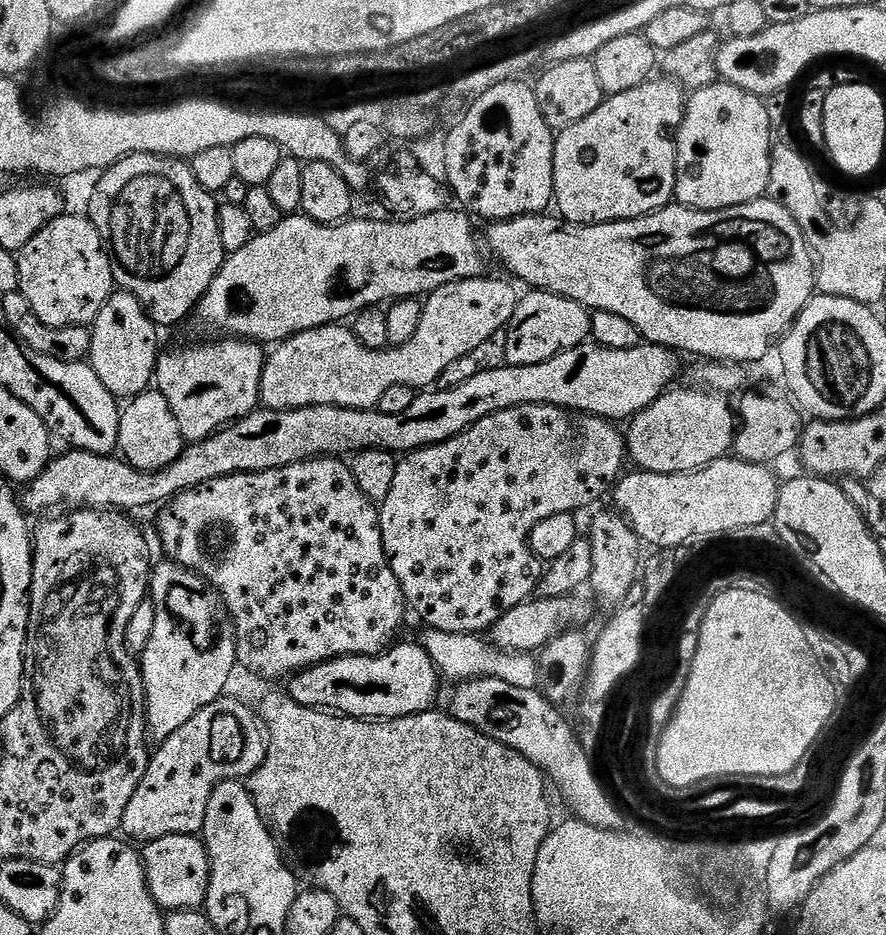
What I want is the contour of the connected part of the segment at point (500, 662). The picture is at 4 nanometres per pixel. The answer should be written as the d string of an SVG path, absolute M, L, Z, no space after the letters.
M429 627L423 629L423 631L421 636L418 636L418 642L427 650L437 669L447 679L448 677L454 678L453 680L494 677L523 688L536 688L539 683L539 663L529 653L515 653L507 649L493 648L493 645L487 639L475 633L458 635Z

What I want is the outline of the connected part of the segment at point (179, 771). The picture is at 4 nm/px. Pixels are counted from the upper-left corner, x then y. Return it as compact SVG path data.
M225 694L210 702L210 706L202 706L198 714L194 714L194 718L186 722L186 726L174 730L170 738L159 741L157 748L160 749L151 753L146 774L142 782L138 782L138 790L134 790L134 798L130 798L130 806L126 806L126 814L120 823L123 835L132 842L147 842L170 834L194 836L203 833L210 794L214 794L214 790L224 780L240 780L256 772L268 756L269 743L265 725L253 705L251 708L250 705L235 700L231 694Z

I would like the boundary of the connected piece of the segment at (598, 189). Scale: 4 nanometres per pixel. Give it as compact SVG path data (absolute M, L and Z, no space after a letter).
M649 79L646 84L639 84L634 90L628 90L617 96L608 96L605 102L590 118L584 118L582 122L563 129L556 136L554 146L554 204L560 207L560 212L565 216L567 223L572 226L591 226L593 224L616 224L620 220L637 220L640 216L649 216L659 208L673 203L676 195L676 141L674 130L679 128L684 117L684 106L686 103L686 92L681 85L671 79L664 80Z

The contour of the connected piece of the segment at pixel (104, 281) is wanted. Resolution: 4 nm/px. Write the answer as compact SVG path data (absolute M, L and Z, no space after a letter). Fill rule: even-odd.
M61 214L18 253L20 287L30 310L47 328L88 328L114 291L112 262L91 219Z

